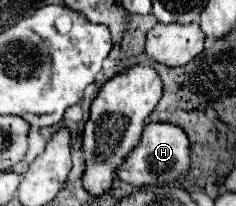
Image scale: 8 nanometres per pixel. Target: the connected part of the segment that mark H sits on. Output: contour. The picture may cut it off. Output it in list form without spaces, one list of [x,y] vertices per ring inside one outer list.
[[[149,122],[143,130],[143,140],[141,144],[125,158],[123,166],[119,166],[117,176],[137,188],[147,188],[147,186],[167,186],[175,184],[181,180],[191,166],[191,146],[187,134],[173,124],[167,122]]]

